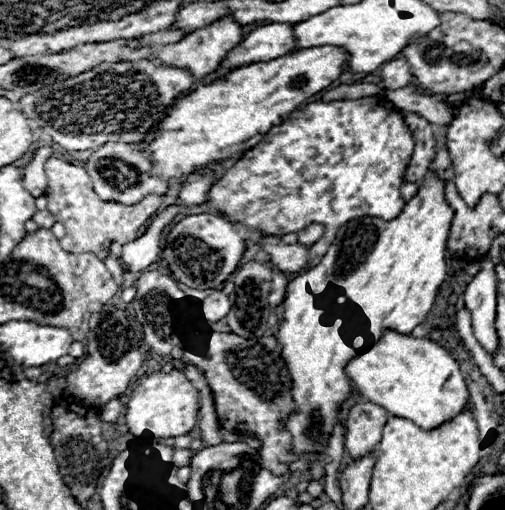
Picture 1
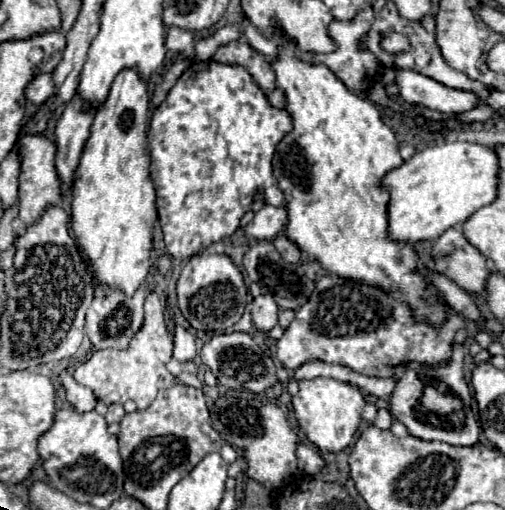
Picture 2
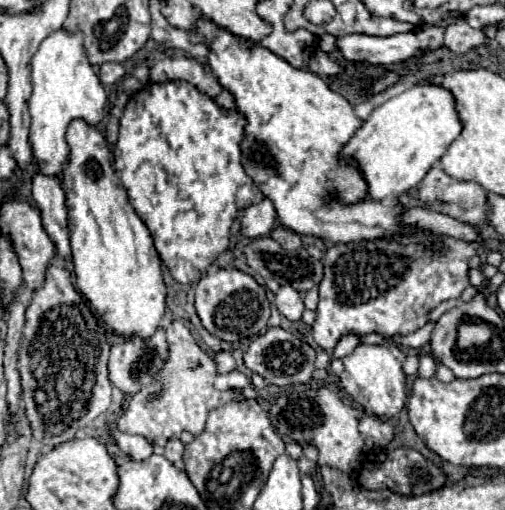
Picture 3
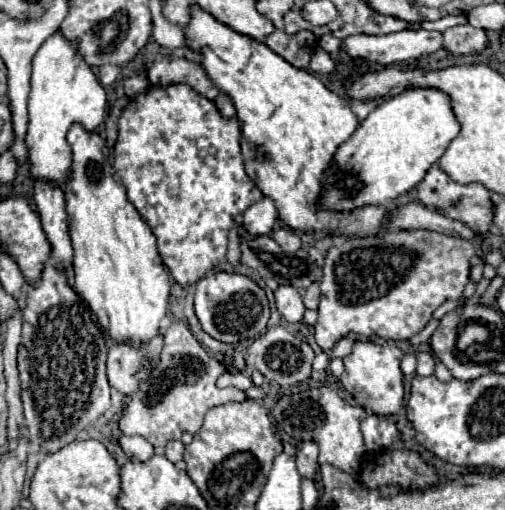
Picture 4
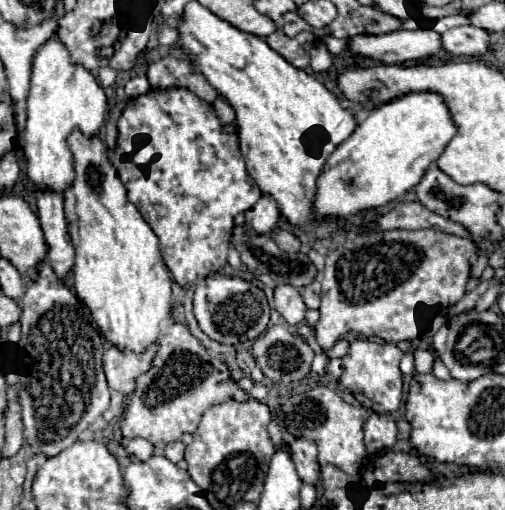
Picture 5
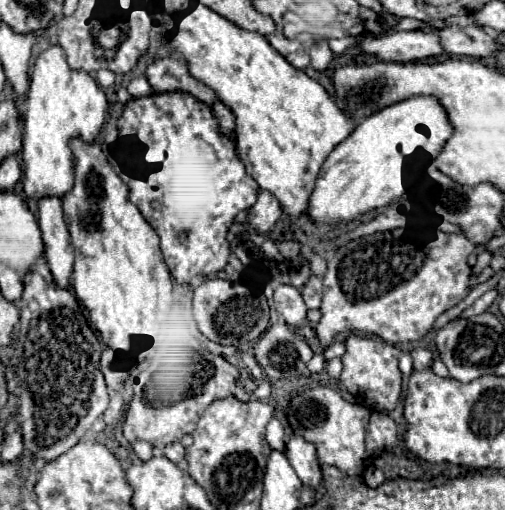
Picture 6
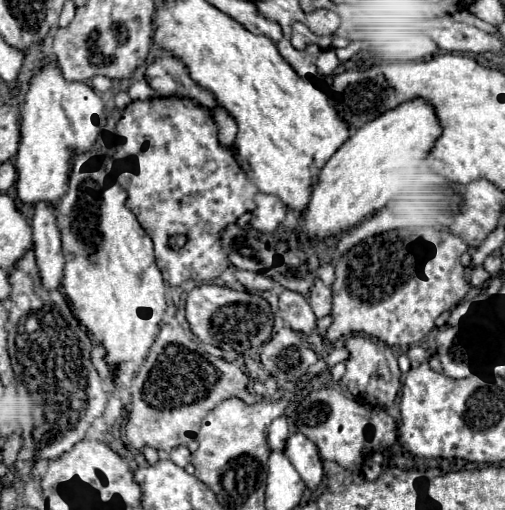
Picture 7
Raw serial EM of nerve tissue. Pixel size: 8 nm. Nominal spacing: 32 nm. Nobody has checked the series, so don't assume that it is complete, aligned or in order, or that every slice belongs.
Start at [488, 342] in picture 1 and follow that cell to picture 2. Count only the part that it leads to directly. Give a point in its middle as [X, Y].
[416, 88]

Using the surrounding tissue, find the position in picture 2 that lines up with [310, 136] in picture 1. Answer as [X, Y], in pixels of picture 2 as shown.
[177, 144]

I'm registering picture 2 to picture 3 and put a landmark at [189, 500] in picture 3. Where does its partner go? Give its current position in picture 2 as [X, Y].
[112, 465]

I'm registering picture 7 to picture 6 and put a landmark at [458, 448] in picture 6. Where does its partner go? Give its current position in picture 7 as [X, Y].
[453, 441]

